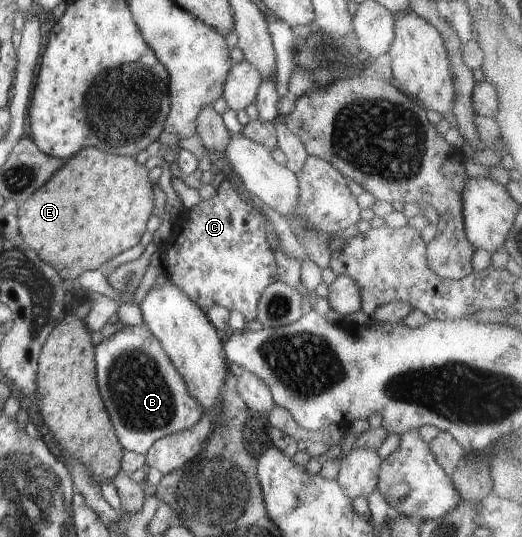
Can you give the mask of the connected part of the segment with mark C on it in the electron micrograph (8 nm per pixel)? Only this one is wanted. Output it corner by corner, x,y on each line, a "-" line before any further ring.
221,177
216,191
217,195
213,199
201,200
189,211
183,209
179,213
172,227
173,236
169,241
163,241
158,250
165,255
165,274
173,285
187,293
187,297
190,297
203,313
207,313
213,305
221,305
230,312
239,311
246,322
257,320
257,305
262,293
279,277
279,267
275,263
274,251
266,235
266,216
249,205
227,179

